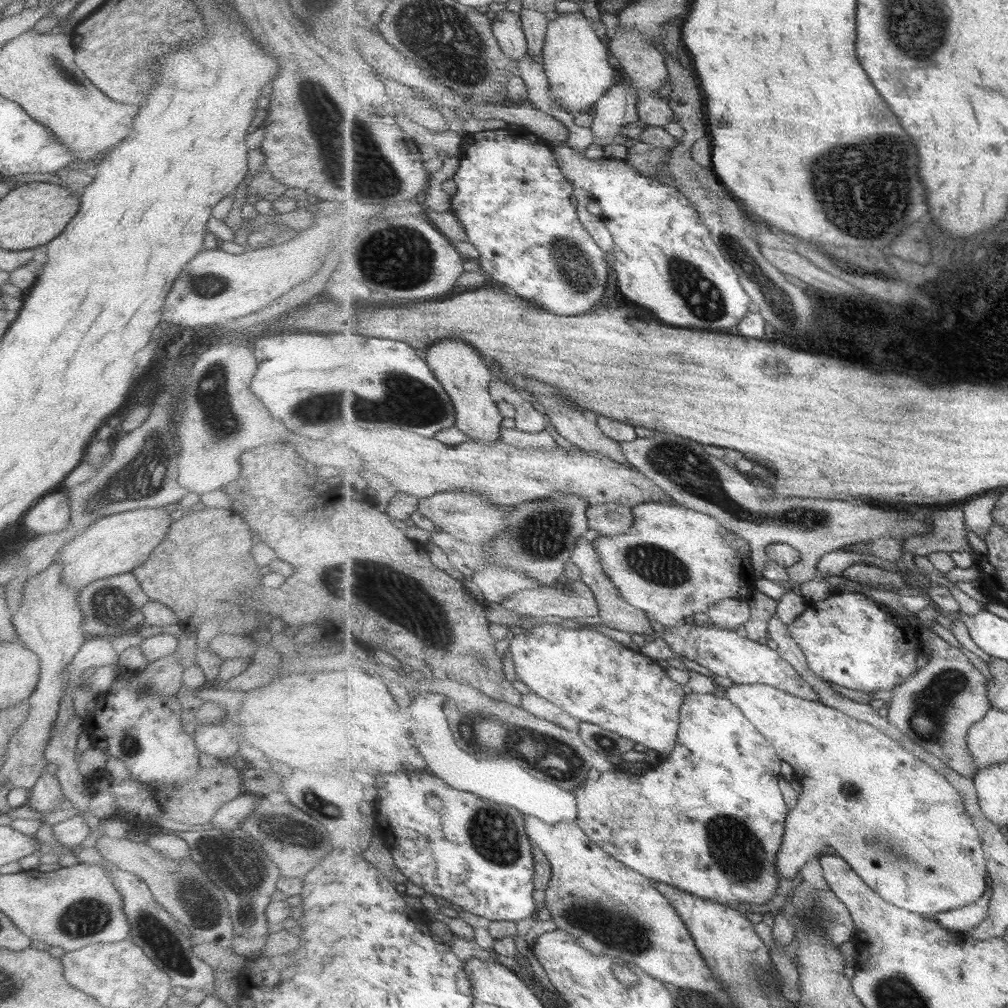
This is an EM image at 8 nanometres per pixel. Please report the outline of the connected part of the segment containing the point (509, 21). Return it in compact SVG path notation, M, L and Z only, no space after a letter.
M509 9L495 16L494 30L503 49L518 62L529 55L529 40L523 27L523 18Z

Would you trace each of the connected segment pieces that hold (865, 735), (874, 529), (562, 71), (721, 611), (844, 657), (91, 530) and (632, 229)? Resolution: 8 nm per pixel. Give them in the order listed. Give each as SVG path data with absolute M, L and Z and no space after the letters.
M734 683L727 689L727 697L732 699L744 714L750 719L773 743L779 751L780 758L788 762L794 767L795 776L803 781L805 786L804 792L798 802L796 808L790 812L787 818L787 833L783 842L781 851L778 853L777 860L777 877L782 880L791 881L801 873L801 870L812 860L820 855L820 850L824 846L833 846L841 857L854 867L854 870L876 891L882 895L884 900L900 906L905 910L919 913L926 916L936 917L942 912L956 910L956 908L964 908L964 906L972 906L976 902L980 902L988 890L988 859L985 853L984 841L980 830L976 826L970 811L968 810L965 798L958 792L958 789L947 780L946 776L940 774L933 766L930 766L922 756L904 748L891 735L870 725L867 722L858 720L845 712L831 708L822 702L808 701L800 698L788 691L780 690L770 685L743 685Z
M638 438L634 442L622 442L624 453L628 461L638 471L647 474L660 488L668 492L680 505L688 507L692 510L698 510L704 514L711 514L717 518L724 526L729 529L736 530L736 534L748 539L753 545L753 552L755 555L754 564L758 571L764 574L771 557L767 552L767 545L774 542L784 543L794 546L800 550L802 560L794 566L786 567L786 572L790 574L790 586L785 587L785 594L792 591L792 584L802 584L803 582L810 582L810 580L820 579L819 565L824 559L824 556L841 550L844 546L850 544L860 544L861 542L874 542L880 540L885 536L895 538L896 540L906 540L912 536L920 536L928 533L928 522L916 520L911 517L908 512L898 512L891 509L881 509L879 507L872 507L869 504L856 505L845 500L827 500L816 498L800 498L800 497L760 497L756 485L751 481L751 477L738 468L728 466L724 462L724 458L716 458L712 454L706 452L706 448L702 443L695 441L691 442L677 442L677 444L667 446L664 438Z
M583 10L552 21L543 52L553 98L574 116L593 113L597 102L618 85L621 73L619 67L610 64L610 46L600 38L591 22Z
M728 598L712 607L708 615L711 622L724 630L736 630L740 626L747 626L753 615L753 608L749 601L738 598Z
M834 591L827 599L808 600L808 604L808 610L791 626L792 634L805 650L811 669L828 682L866 693L894 691L921 669L918 668L918 656L927 649L920 636L920 624L909 621L863 593Z
M165 507L128 510L100 518L88 527L80 538L72 540L56 555L54 564L62 566L62 582L73 589L84 588L99 578L135 572L144 564L151 552L167 537L175 514L168 514Z
M552 142L550 146L575 188L588 190L603 207L602 216L616 241L615 270L620 276L621 293L626 294L626 302L634 300L633 304L638 303L654 311L667 325L673 327L729 333L732 326L739 326L750 313L753 298L688 195L674 184L662 184L658 178L640 174L626 159L588 159L585 153L577 152L567 142Z

